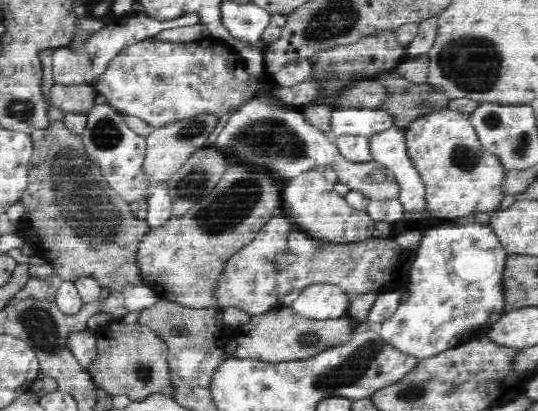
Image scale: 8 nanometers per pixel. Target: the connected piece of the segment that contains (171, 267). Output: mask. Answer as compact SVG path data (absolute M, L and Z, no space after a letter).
M229 167L216 183L216 187L202 201L191 204L184 215L172 215L163 225L150 228L141 238L136 247L136 266L141 282L151 287L160 300L196 309L219 309L216 288L219 288L220 278L223 278L224 272L227 271L228 260L254 240L258 231L263 229L272 217L274 207L278 209L280 185L264 172L246 167Z

